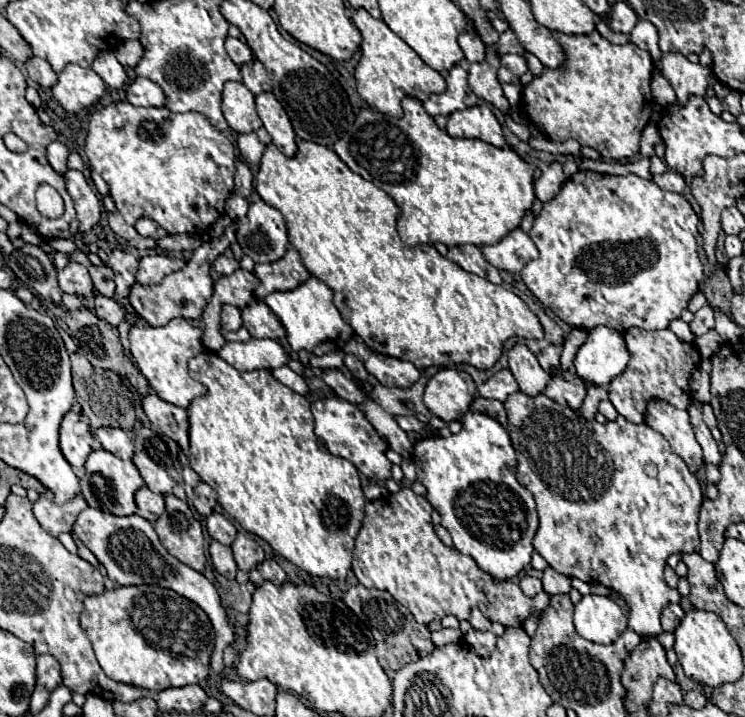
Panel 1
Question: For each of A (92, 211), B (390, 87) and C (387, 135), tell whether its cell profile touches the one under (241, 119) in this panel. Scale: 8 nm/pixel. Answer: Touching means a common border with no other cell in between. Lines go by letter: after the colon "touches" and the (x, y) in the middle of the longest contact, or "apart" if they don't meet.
A: apart
B: apart
C: apart

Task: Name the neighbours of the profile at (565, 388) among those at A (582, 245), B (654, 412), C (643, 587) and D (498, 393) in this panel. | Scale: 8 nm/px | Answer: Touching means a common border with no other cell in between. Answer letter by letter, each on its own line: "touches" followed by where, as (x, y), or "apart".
A: apart
B: apart
C: touches (560, 403)
D: apart

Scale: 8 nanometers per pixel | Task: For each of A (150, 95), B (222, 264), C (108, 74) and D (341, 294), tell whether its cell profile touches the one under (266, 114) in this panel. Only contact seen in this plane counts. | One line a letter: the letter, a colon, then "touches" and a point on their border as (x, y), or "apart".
A: apart
B: apart
C: apart
D: touches (282, 152)

